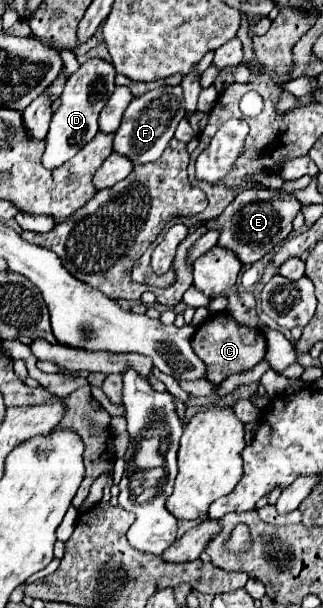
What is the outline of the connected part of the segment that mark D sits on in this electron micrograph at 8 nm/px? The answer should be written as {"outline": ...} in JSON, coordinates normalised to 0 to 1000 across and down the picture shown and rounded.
{"outline":[[[282,97],[263,107],[251,107],[245,117],[207,130],[201,146],[189,153],[189,169],[164,183],[164,192],[152,202],[152,219],[139,225],[139,252],[127,258],[127,268],[146,278],[189,275],[263,235],[276,235],[307,219],[300,192],[307,192],[313,179],[325,176],[325,169],[337,166],[344,153],[356,150],[356,137],[350,137],[356,123],[362,123],[362,117],[344,104],[325,104],[319,97]]]}

